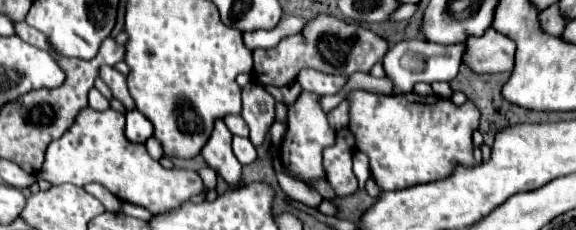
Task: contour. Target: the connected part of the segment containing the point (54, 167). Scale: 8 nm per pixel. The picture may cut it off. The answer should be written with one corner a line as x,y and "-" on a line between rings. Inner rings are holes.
90,106
80,110
64,136
48,146
46,162
38,172
38,180
74,186
98,182
108,188
116,198
144,206
152,214
174,210
192,196
204,192
202,178
196,176
194,170
162,168
156,160
148,156
144,144
128,142
124,136
124,114
118,114
114,110
96,112

